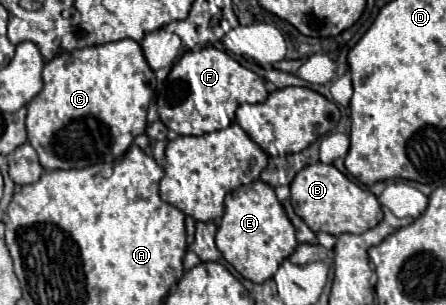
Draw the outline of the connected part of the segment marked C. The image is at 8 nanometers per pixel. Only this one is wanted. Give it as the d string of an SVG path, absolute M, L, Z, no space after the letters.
M126 38L104 46L90 46L58 54L44 66L42 78L44 88L28 104L26 116L28 142L38 152L42 168L68 170L68 168L86 168L100 162L110 164L128 150L128 146L134 142L138 134L144 134L146 112L154 96L156 76L146 64L146 58L138 42Z

